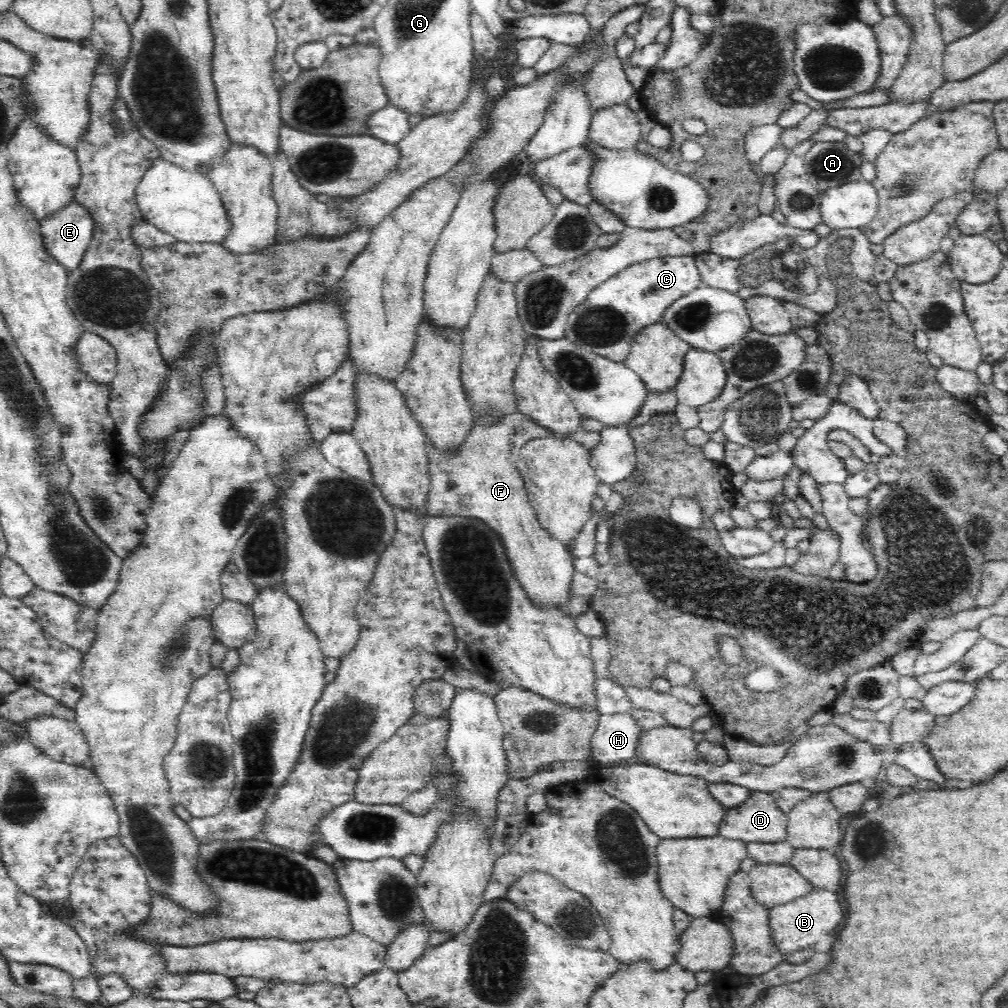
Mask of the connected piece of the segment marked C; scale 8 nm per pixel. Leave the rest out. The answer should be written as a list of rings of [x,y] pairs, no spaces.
[[[694,255],[628,265],[595,287],[586,302],[570,313],[565,338],[612,362],[624,363],[636,336],[657,324],[670,304],[700,286],[700,272]]]

